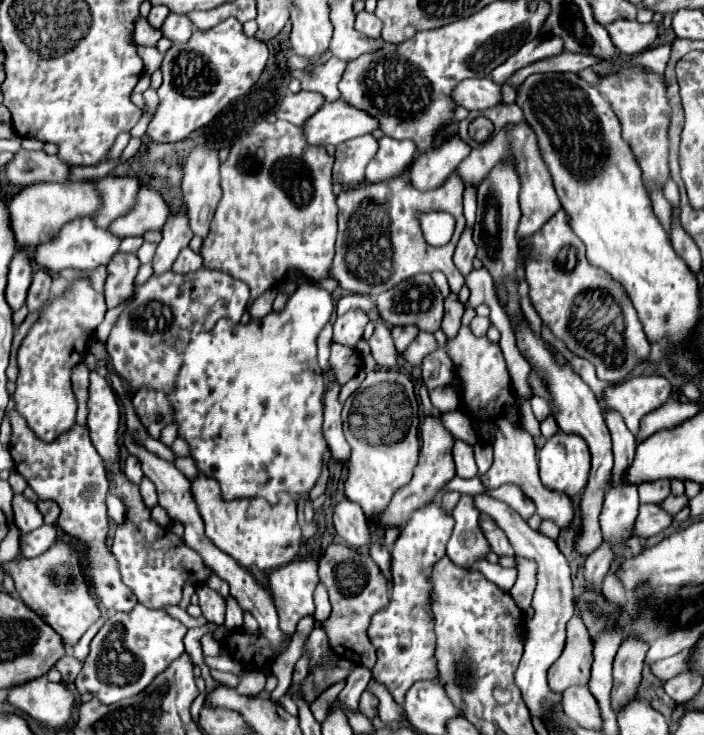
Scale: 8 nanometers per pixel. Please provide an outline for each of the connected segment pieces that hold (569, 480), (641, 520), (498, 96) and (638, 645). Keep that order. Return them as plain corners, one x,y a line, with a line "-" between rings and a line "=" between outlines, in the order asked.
558,431
540,449
538,467
540,467
540,479
542,479
544,487
574,497
588,483
588,475
590,475
590,451
588,451
588,445
584,443
584,439
580,439
576,435
568,435
564,431
=
640,505
638,519
634,523
634,537
652,537
664,531
666,527
672,525
672,515
668,515
664,509
658,505
=
488,77
466,79
460,83
460,87
456,87
456,93
452,97
468,111
486,111
502,105
502,89
=
626,637
614,659
614,689
612,689
612,705
618,711
618,705
628,699
628,695
636,695
640,673
644,667
644,657
648,653
648,643
640,637

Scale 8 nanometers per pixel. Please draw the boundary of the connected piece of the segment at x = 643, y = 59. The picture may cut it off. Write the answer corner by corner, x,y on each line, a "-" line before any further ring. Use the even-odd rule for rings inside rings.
660,45
660,47
648,49
646,53
640,53
638,57
632,57
630,63
632,65
642,65
642,67
648,67
648,69
654,69
658,73
664,73
668,59
670,59
670,45

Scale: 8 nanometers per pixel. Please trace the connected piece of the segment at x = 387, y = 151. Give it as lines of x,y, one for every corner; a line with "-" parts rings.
380,137
378,143
380,143
380,151
366,167
368,183
378,183
378,181
386,181
402,175
410,167
416,153
416,147
412,141

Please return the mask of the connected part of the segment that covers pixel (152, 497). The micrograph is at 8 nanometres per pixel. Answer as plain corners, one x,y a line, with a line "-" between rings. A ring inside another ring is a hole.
144,479
144,483
140,483
140,495
142,495
142,501
148,509
154,509
158,505
156,489
154,489
154,483
150,479

